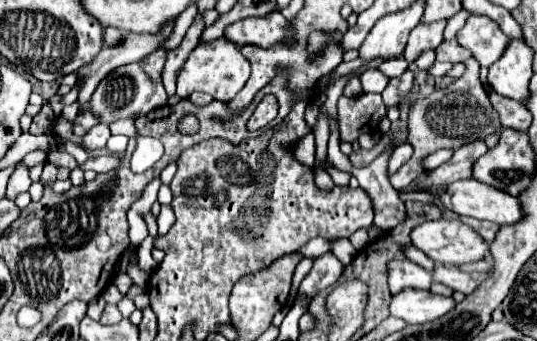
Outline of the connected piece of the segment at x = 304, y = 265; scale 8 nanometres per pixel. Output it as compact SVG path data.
M304 258L297 265L292 278L292 284L291 284L291 290L290 290L291 296L289 300L290 302L293 302L295 300L295 296L298 292L300 283L304 279L304 277L307 275L307 273L310 271L314 260L315 258Z

